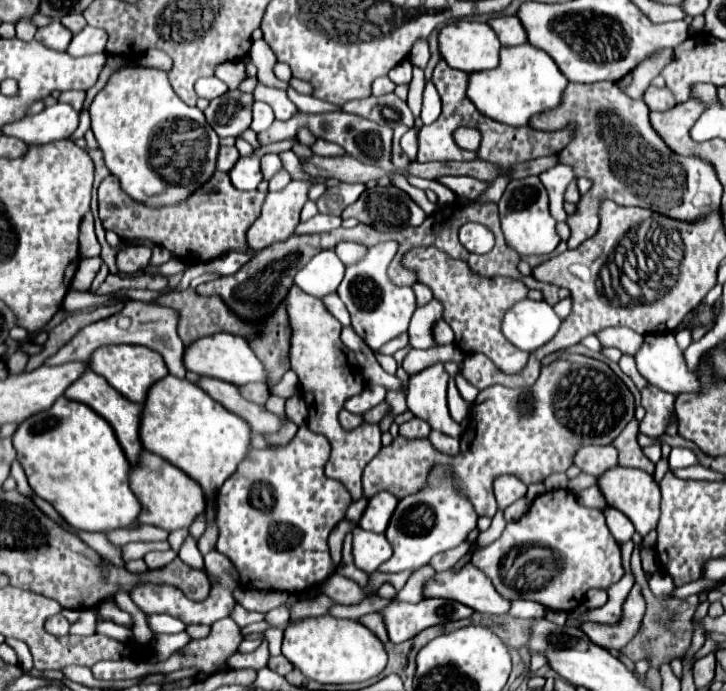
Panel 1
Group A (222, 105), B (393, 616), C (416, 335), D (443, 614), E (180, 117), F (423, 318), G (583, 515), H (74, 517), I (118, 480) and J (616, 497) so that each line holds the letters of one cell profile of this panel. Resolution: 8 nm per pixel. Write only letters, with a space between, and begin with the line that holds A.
A
B D
C F
E
G
H I
J

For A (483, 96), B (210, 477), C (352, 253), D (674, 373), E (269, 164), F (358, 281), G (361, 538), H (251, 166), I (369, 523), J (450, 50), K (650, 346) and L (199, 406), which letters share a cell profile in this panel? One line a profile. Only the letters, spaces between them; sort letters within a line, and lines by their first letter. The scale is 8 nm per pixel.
A
B L
C
D K
E
F
G
H
I
J

